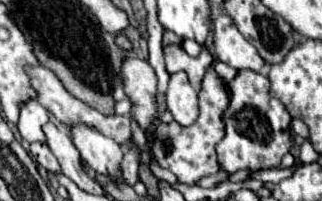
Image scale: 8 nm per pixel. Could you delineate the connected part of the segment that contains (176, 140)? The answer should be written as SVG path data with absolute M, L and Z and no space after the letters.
M210 66L204 80L202 80L202 88L200 88L200 116L198 116L198 120L186 128L176 122L170 122L170 124L156 122L156 134L154 134L156 138L152 144L152 154L156 158L156 164L174 172L178 176L178 180L184 184L194 184L196 180L200 180L204 176L216 174L220 168L216 162L214 146L224 138L222 112L228 106L228 98L230 96L228 96L224 80Z

